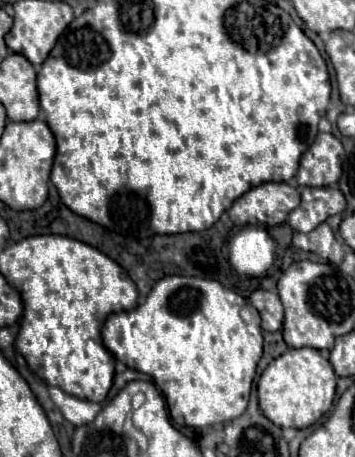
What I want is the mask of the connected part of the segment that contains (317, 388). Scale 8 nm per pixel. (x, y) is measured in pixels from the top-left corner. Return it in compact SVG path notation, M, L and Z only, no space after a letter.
M314 348L288 350L262 372L258 380L258 402L266 418L280 428L306 428L320 420L330 408L336 390L332 364Z

